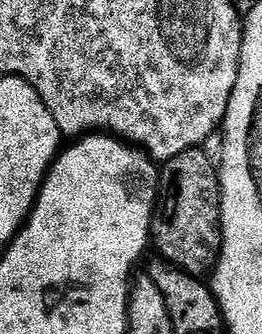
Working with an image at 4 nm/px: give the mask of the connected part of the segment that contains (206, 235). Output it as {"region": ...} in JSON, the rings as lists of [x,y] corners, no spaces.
{"region":[[[201,147],[184,150],[184,154],[176,154],[176,158],[165,161],[161,165],[158,178],[158,202],[154,210],[154,221],[150,224],[152,244],[159,248],[161,259],[175,264],[189,276],[199,278],[213,273],[222,255],[222,181],[219,169],[210,161],[210,156]]]}

